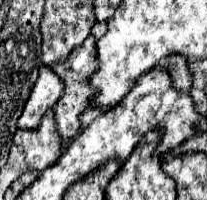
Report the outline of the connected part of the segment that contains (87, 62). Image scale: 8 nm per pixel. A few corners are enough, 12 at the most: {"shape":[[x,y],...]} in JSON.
{"shape":[[96,39],[84,41],[84,61],[52,67],[64,83],[54,121],[64,139],[80,131],[88,79],[96,71]]}

